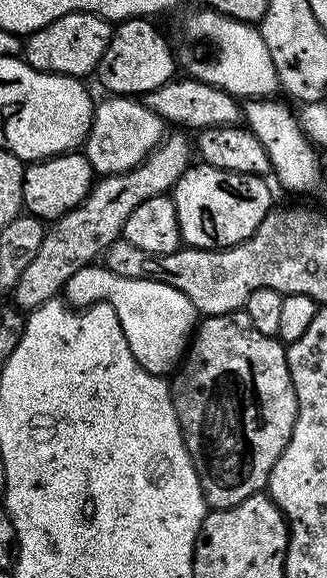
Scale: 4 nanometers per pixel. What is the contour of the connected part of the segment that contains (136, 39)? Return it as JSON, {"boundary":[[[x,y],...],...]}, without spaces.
{"boundary":[[[148,17],[126,18],[116,23],[107,52],[99,60],[95,78],[113,96],[143,96],[163,84],[173,81],[178,73],[177,62],[167,39],[161,35],[156,21]]]}

